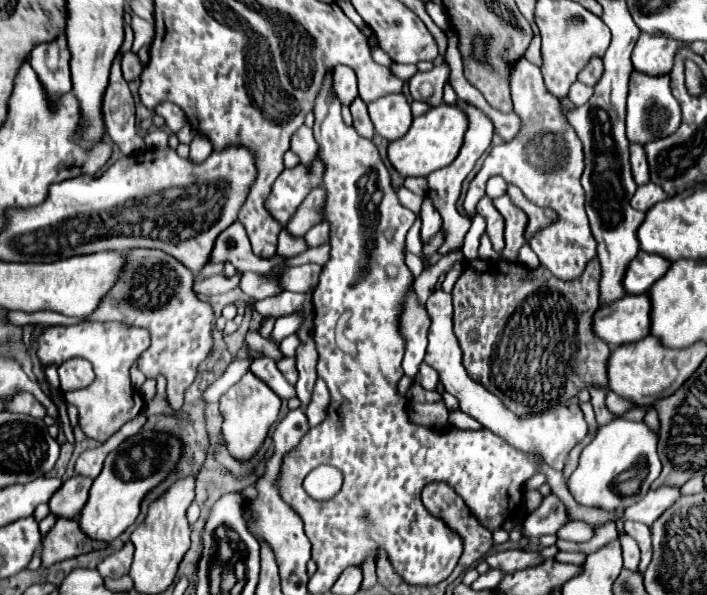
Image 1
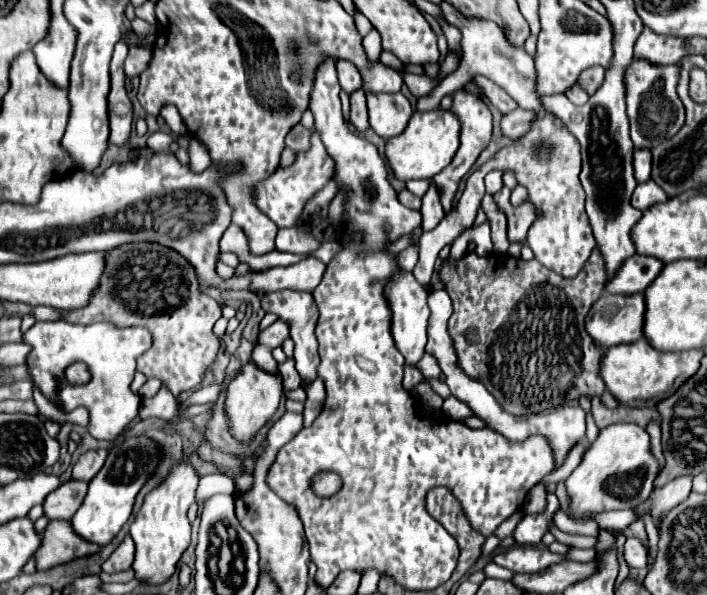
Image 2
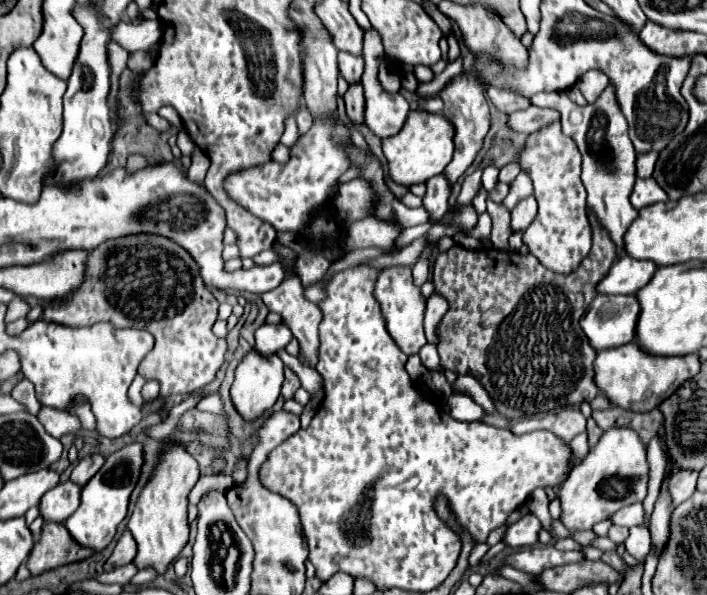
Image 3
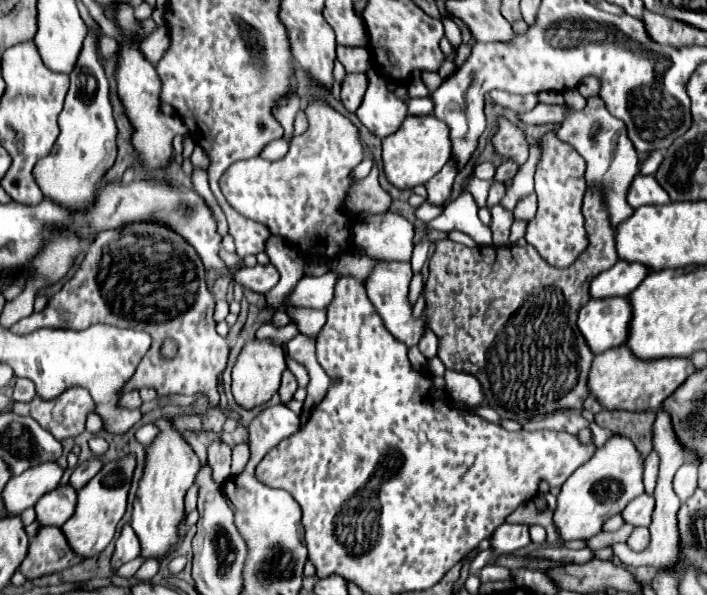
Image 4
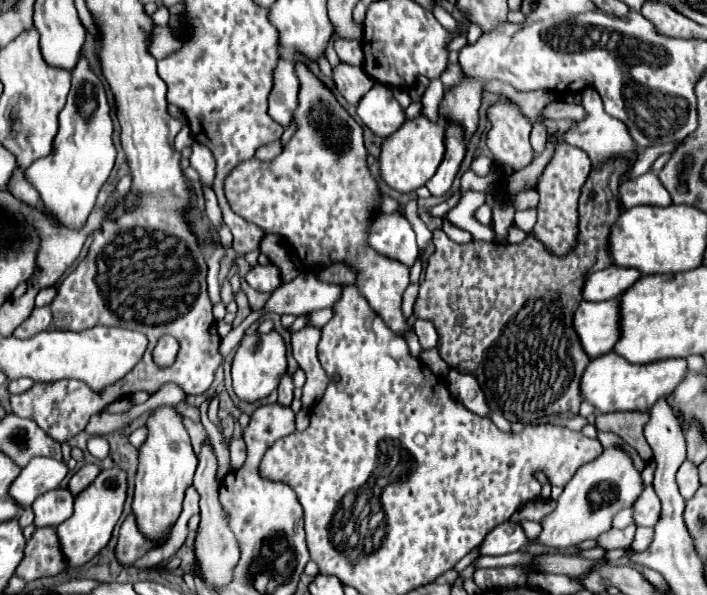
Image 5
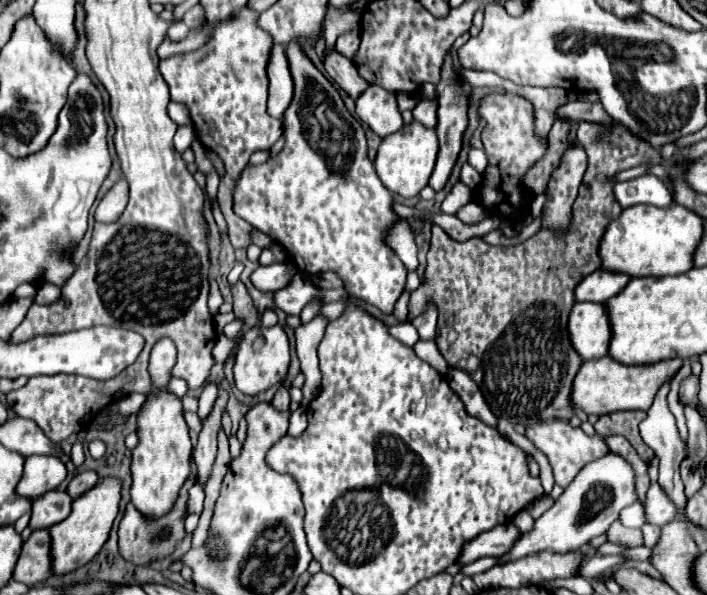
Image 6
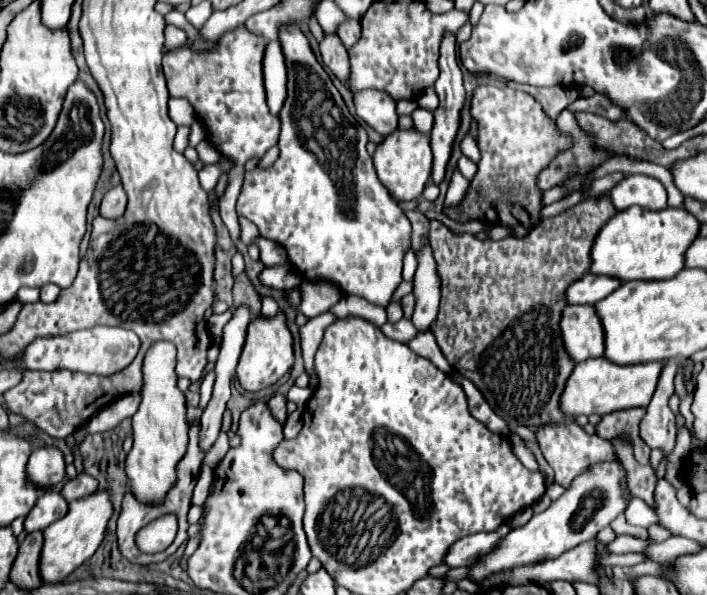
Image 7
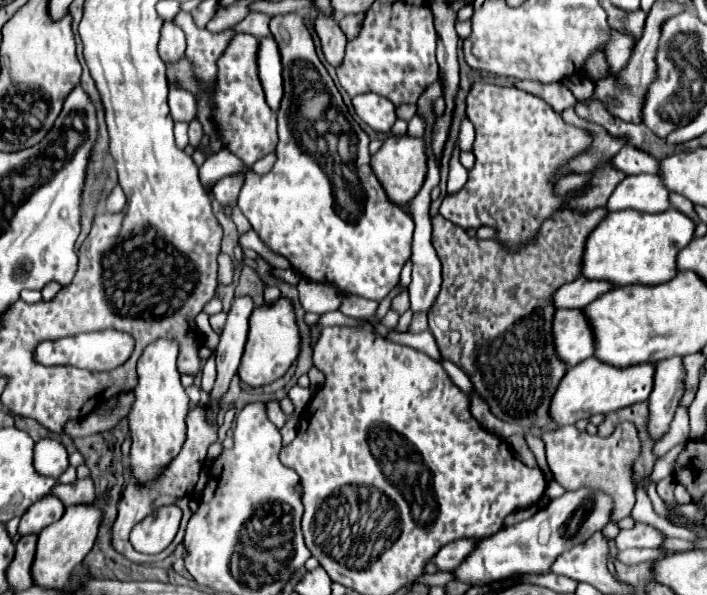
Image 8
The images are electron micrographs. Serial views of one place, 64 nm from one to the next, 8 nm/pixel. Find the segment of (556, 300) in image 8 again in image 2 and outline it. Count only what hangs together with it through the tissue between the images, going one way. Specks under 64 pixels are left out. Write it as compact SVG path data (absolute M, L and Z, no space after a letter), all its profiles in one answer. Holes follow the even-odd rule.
M630 256L628 260L622 262L622 266L614 272L614 276L604 284L604 290L610 294L636 294L644 292L646 286L660 274L662 264L656 264L648 256Z

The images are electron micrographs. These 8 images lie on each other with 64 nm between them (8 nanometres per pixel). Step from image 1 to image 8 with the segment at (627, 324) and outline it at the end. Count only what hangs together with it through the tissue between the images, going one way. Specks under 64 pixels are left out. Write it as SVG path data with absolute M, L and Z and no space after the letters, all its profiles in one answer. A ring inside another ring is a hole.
M556 310L552 338L556 356L568 366L576 366L594 354L594 336L582 310Z

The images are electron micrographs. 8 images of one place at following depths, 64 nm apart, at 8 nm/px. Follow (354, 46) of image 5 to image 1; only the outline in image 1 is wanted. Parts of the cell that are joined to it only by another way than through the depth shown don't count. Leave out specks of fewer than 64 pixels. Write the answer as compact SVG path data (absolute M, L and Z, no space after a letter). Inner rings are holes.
M336 66L334 68L334 90L342 104L350 104L358 96L356 74L346 66Z

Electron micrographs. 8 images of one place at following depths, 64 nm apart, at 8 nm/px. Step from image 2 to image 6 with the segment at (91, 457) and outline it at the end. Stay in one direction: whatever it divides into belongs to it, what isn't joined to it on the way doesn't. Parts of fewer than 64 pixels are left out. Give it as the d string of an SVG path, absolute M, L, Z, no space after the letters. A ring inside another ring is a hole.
M88 470L88 472L78 472L78 474L70 480L66 492L68 492L72 498L78 498L78 496L82 496L84 492L92 490L96 484L98 484L96 472L92 472L92 470Z

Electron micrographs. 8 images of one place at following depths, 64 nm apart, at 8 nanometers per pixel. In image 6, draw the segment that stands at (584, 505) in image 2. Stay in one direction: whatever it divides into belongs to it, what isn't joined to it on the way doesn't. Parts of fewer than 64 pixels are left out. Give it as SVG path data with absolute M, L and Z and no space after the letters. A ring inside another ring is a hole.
M616 454L598 458L596 462L586 464L578 472L578 476L570 482L570 486L554 502L554 506L550 510L546 510L540 518L534 520L534 528L530 532L520 534L520 538L514 542L514 546L498 558L498 564L516 562L520 558L526 558L530 554L538 554L544 550L550 550L556 554L566 554L566 552L578 550L580 546L588 544L592 538L604 534L610 528L610 524L618 518L620 510L630 506L634 500L636 500L636 494L634 494L632 466Z

